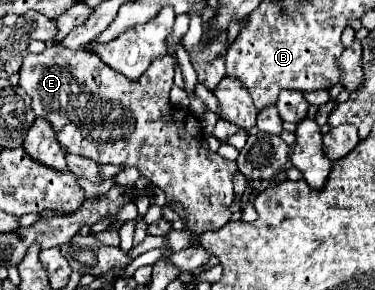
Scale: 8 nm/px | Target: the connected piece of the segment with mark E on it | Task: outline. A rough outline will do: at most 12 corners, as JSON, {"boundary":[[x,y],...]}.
{"boundary":[[95,53],[27,55],[19,85],[61,147],[137,167],[201,235],[235,161],[169,103],[175,59],[131,81]]}

